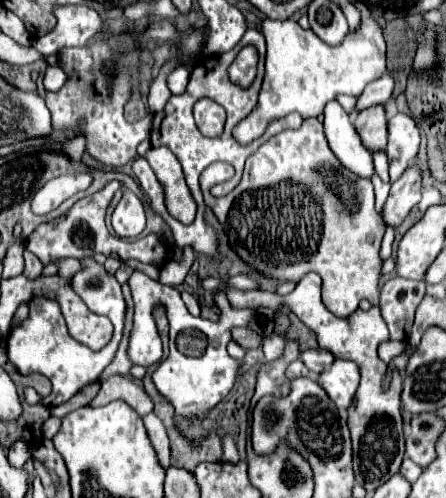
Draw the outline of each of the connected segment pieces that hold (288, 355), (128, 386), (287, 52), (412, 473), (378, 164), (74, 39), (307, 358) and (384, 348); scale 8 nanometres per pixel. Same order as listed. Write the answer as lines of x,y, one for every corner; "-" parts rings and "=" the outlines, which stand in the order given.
288,342
283,355
282,358
261,366
260,372
258,372
258,382
256,382
256,392
252,398
252,406
256,406
256,402
262,396
284,398
290,394
290,380
284,375
288,364
298,358
296,342
=
114,374
114,376
108,376
106,380
102,380
100,392
98,392
96,400
92,400
92,406
104,406
114,400
128,402
140,416
144,416
152,410
150,396
144,392
144,388
140,384
136,384
136,380
132,376
=
266,18
262,22
262,34
268,44
266,74
258,94
256,112
234,128
234,136
242,144
262,136
270,120
282,118
290,112
298,112
302,118
316,118
324,112
328,102
336,100
338,94
360,96
372,80
386,72
386,42
382,26
372,18
362,18
360,26
348,32
344,42
338,46
314,38
314,32
300,28
296,20
=
406,458
404,462
402,462
402,468
400,468
400,474
406,478
406,480
410,480
410,482
414,482
414,480
418,480
418,476
422,474
422,468
418,466
418,464
414,464
410,458
=
377,151
373,154
373,163
375,173
381,178
384,182
389,182
389,162
384,151
=
60,6
56,8
56,18
56,28
34,42
34,48
42,54
56,54
62,48
86,46
104,30
100,14
86,6
=
324,348
304,350
304,352
300,354
300,358
302,358
302,362
306,364
306,368
308,368
312,374
316,374
316,376
320,376
320,372
324,372
324,370
326,370
328,366
332,366
332,362
336,360
334,354
332,354
330,350
324,350
=
388,340
388,342
382,342
378,346
378,356
380,356
382,362
388,364
394,356
402,354
402,350
404,350
404,342
392,342
392,340

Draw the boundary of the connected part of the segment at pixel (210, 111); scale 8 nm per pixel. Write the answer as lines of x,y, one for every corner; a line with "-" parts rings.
199,100
193,108
195,123
204,136
213,138
223,132
226,120
224,108
212,100

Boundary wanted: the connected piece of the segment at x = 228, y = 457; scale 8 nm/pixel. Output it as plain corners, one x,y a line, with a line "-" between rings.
230,434
222,438
222,450
224,450
224,456
222,456
224,462
238,462
238,460
240,460
240,456
238,456
238,448
236,448
236,442
234,442
234,438
232,438

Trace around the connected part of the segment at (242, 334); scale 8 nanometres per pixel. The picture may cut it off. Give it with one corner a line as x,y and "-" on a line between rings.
236,327
232,329
232,340
244,349
259,346
259,342
261,342
259,338
262,338
262,336
249,327

